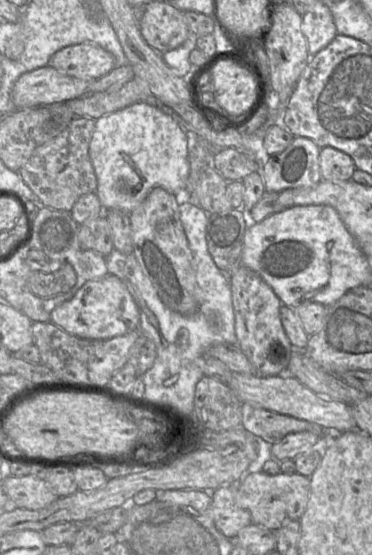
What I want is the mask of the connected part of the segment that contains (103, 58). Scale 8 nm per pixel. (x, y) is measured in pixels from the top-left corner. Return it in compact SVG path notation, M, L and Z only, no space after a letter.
M80 43L57 51L48 66L71 77L97 80L110 73L117 62L110 52L99 45Z

